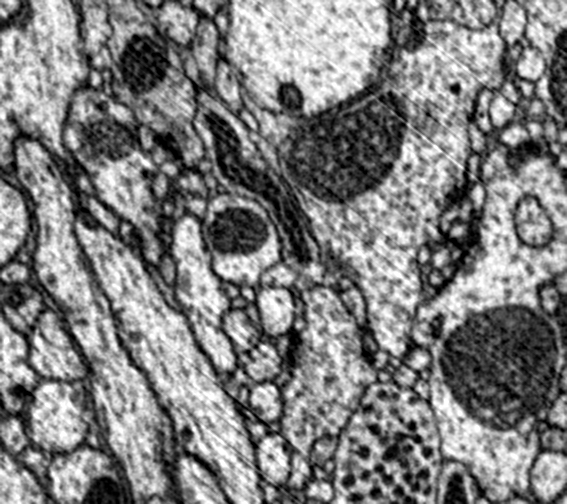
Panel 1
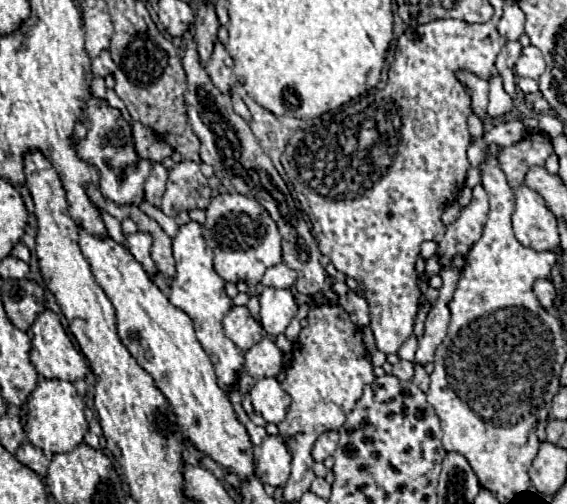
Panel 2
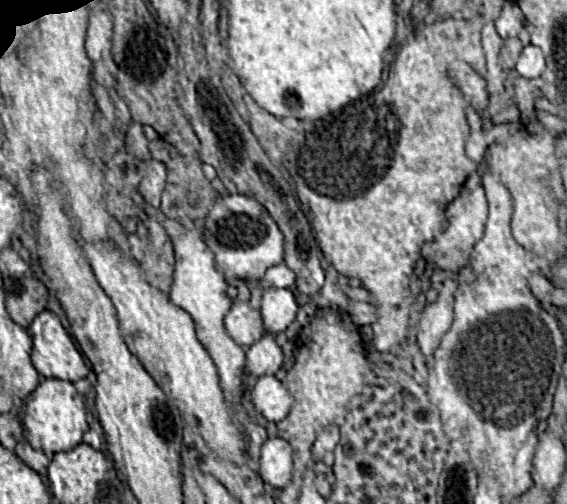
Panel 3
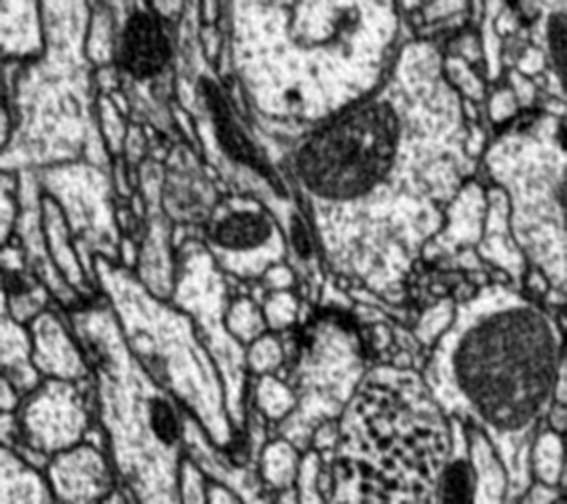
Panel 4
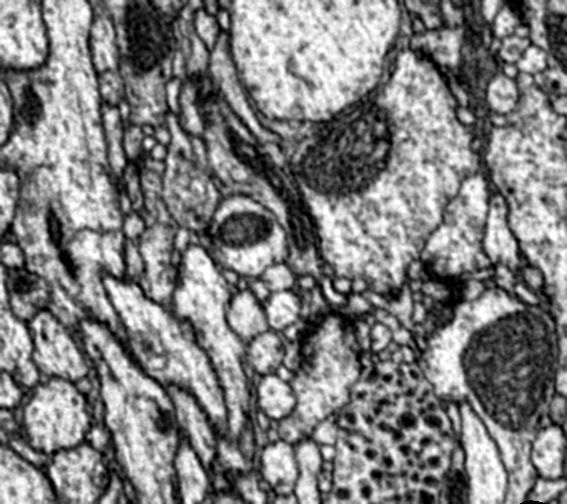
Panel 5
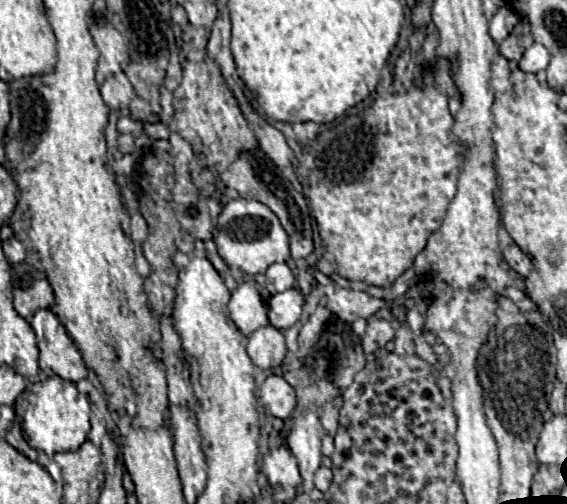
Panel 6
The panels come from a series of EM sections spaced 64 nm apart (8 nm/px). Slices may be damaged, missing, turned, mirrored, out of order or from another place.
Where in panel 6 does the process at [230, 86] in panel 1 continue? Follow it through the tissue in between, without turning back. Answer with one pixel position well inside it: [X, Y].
[201, 9]

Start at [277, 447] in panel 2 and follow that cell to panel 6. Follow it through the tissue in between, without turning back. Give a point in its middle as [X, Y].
[281, 468]

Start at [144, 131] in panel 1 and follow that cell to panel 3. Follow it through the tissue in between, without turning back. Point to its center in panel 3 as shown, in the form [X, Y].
[137, 143]

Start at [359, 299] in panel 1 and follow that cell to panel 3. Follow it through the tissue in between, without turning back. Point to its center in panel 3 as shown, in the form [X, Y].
[362, 314]

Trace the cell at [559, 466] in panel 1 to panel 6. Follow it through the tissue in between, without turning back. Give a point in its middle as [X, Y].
[554, 447]

